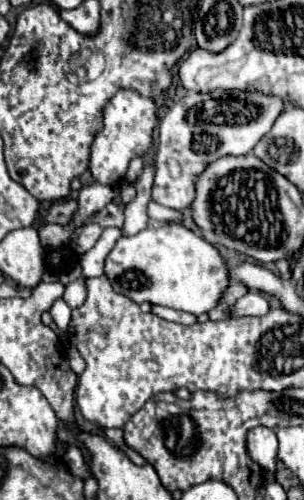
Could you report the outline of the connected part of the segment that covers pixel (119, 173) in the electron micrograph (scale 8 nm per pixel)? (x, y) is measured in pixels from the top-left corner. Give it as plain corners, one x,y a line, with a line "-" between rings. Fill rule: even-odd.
119,89
113,99
105,107
103,131
95,137
91,147
91,163
89,169
93,179
107,185
119,185
129,161
133,157
143,157
153,147
153,131
157,127
157,103
151,97
143,97
133,89

